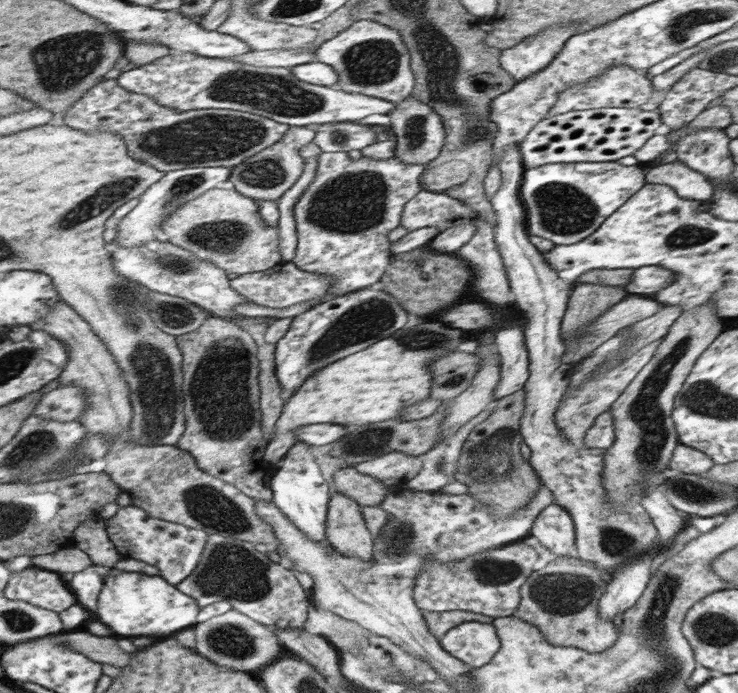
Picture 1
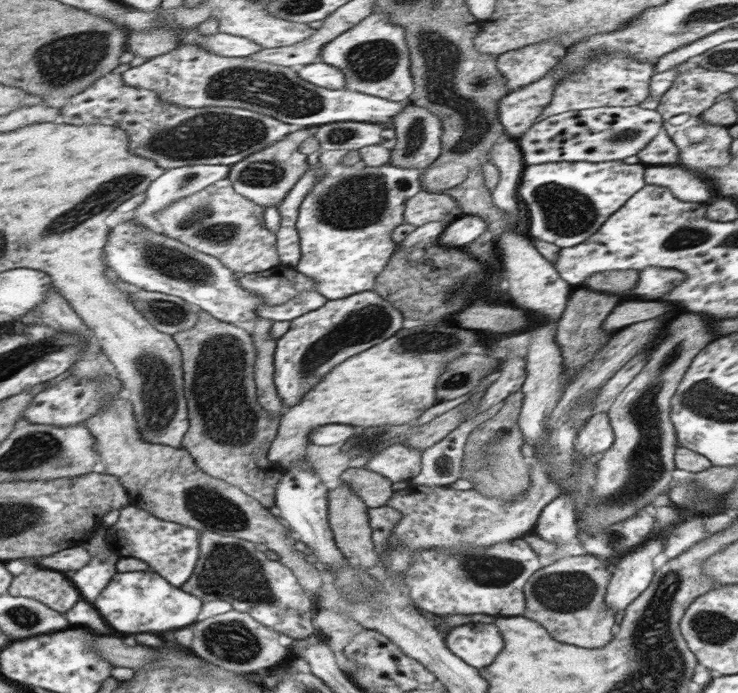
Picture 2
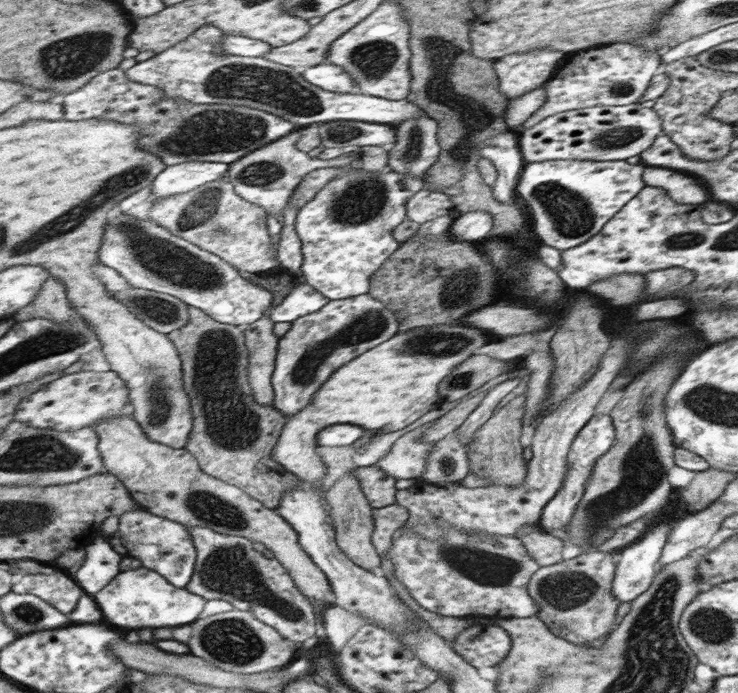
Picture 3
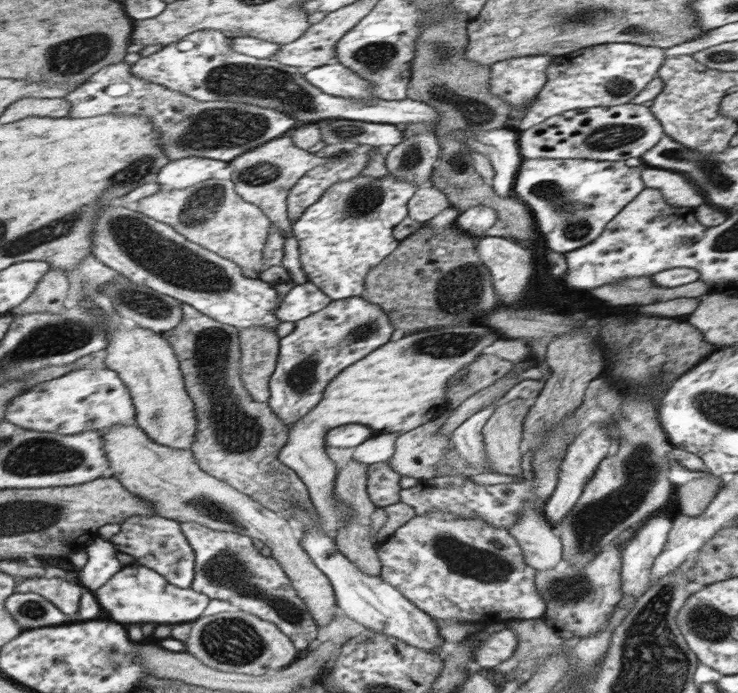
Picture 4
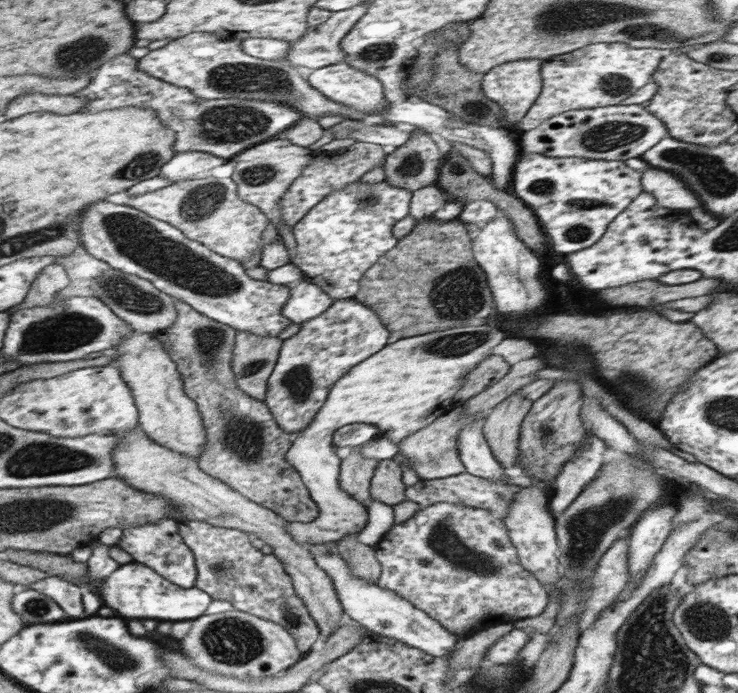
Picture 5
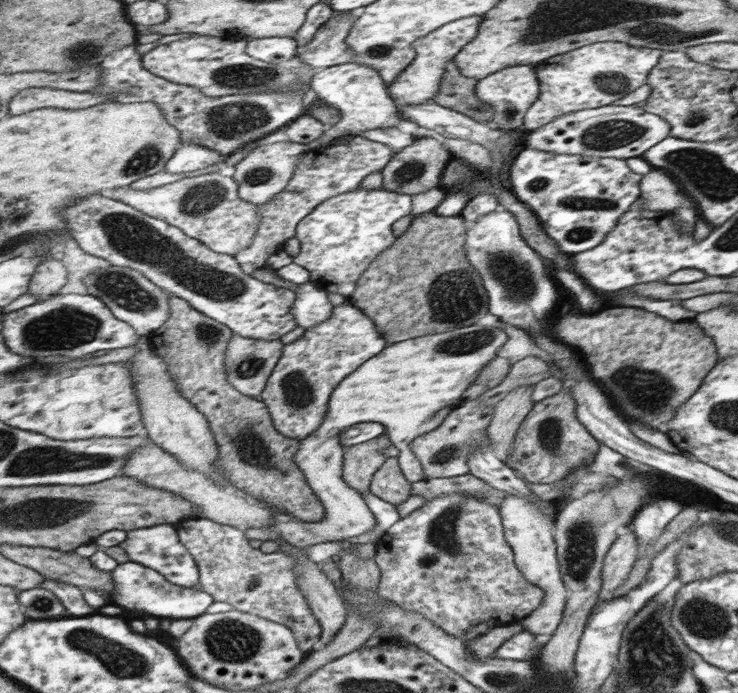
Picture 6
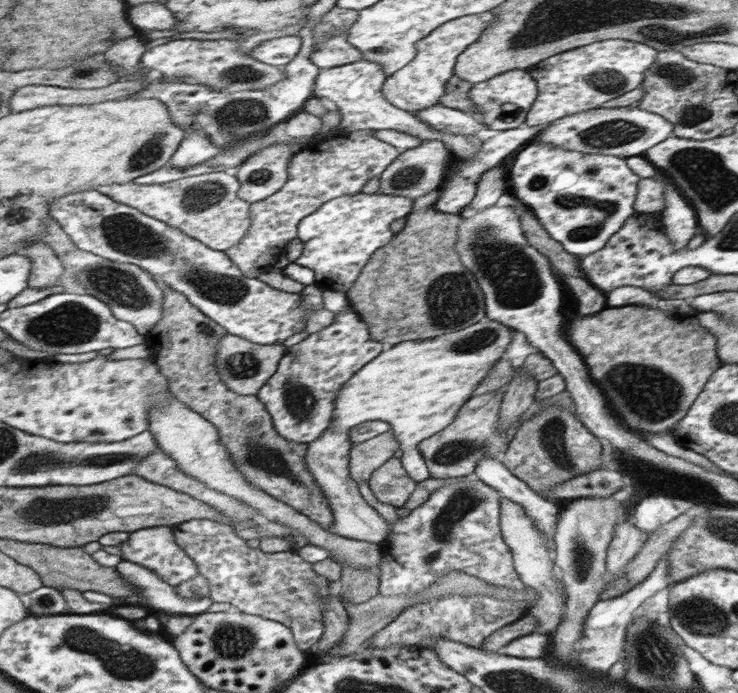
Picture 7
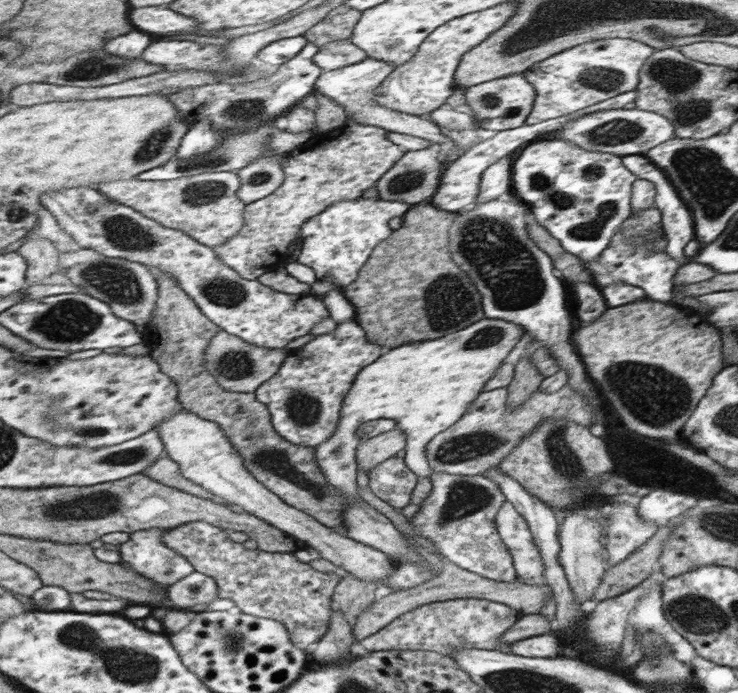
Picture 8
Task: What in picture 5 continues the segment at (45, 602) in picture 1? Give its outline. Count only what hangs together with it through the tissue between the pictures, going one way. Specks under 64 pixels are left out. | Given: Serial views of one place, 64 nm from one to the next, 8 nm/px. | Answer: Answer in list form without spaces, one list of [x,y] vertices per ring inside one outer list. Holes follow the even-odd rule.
[[[51,576],[33,584],[32,586],[17,585],[18,592],[24,592],[26,589],[36,589],[48,593],[70,616],[78,618],[78,616],[86,616],[87,610],[84,606],[84,596],[82,596],[82,588],[76,586],[68,580],[62,580],[59,576]]]

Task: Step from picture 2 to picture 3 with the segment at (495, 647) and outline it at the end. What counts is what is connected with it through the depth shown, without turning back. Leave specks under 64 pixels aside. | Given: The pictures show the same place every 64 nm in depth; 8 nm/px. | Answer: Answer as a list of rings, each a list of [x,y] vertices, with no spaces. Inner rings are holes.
[[[494,624],[478,630],[468,627],[449,645],[466,662],[478,669],[496,666],[504,660],[513,646],[513,640],[506,629]]]

